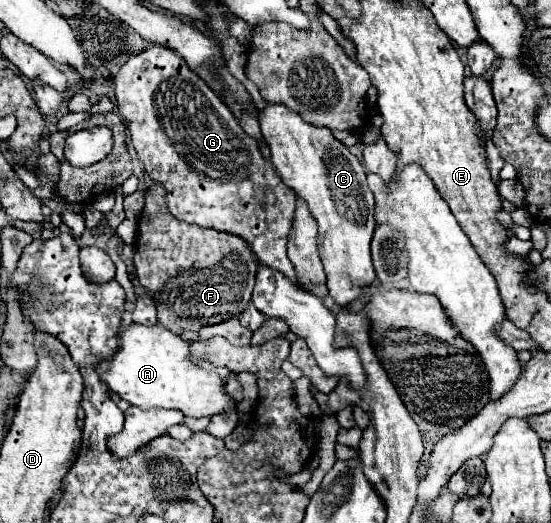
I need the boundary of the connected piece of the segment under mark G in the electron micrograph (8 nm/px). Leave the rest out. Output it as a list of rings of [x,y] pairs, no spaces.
[[[149,44],[145,52],[121,66],[113,82],[119,114],[129,128],[137,156],[149,178],[165,188],[169,212],[179,220],[241,236],[259,262],[295,280],[293,266],[287,258],[287,234],[295,216],[297,196],[281,182],[271,160],[261,156],[259,144],[245,134],[229,106],[195,72],[187,70],[183,58],[165,46]]]

